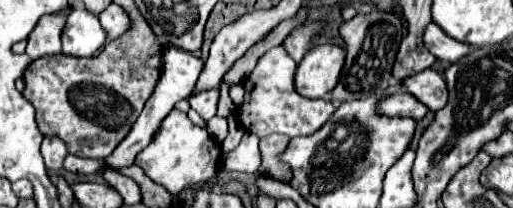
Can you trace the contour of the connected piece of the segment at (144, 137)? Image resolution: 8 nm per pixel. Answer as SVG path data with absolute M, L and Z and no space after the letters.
M165 45L161 79L159 79L159 83L157 83L157 87L155 87L151 99L147 101L143 113L141 113L139 119L135 121L131 133L115 147L115 153L111 153L111 157L105 157L105 159L103 159L105 167L123 169L123 167L133 165L135 155L151 141L151 137L155 137L155 131L159 129L161 121L171 113L171 109L175 107L175 103L181 101L181 99L185 99L185 97L189 97L189 93L191 93L191 89L193 89L193 85L195 85L199 73L203 71L203 65L205 65L205 61L203 61L201 57L195 57L195 53L187 53L187 51L183 51L183 49L175 49L175 47L171 47L171 45Z

